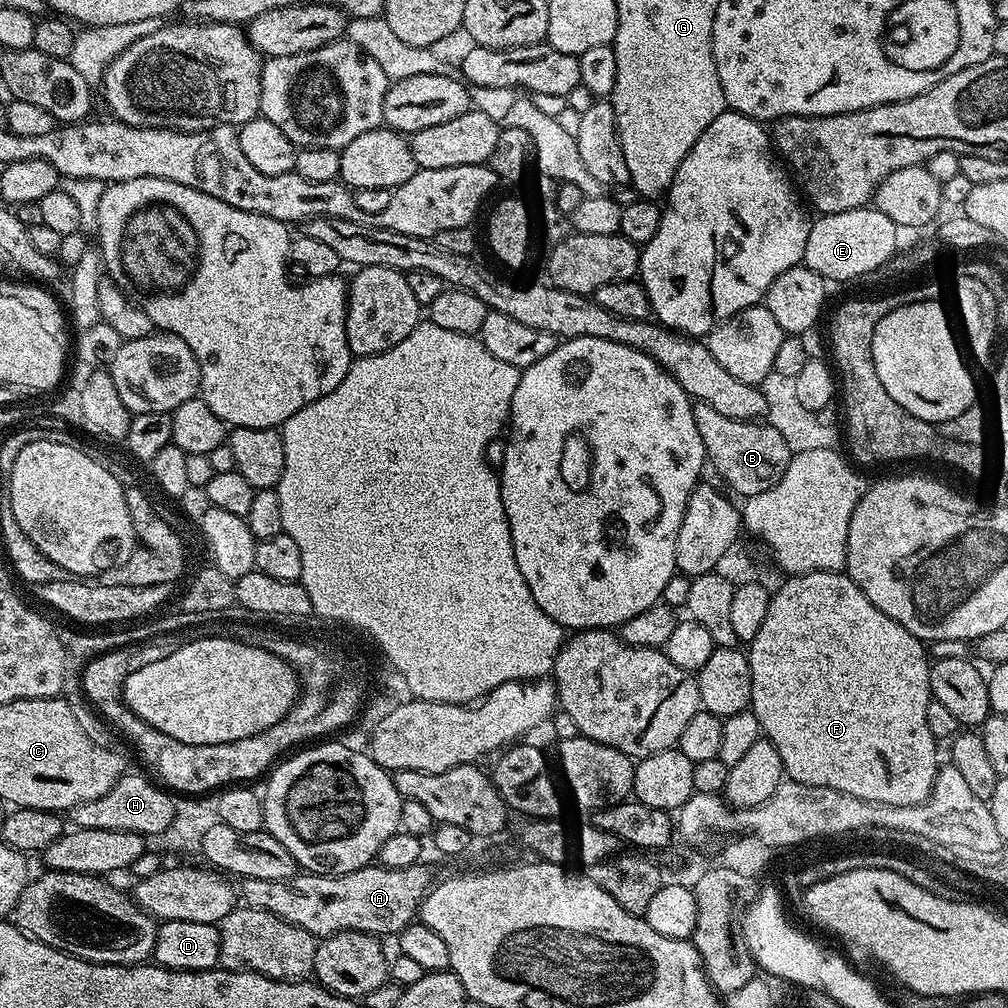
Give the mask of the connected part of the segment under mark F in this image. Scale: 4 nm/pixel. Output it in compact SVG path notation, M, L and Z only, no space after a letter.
M803 572L800 576L789 575L777 592L771 593L769 609L763 619L761 629L747 645L746 655L750 662L752 679L752 702L750 710L758 718L761 733L772 743L774 750L782 758L785 777L806 786L826 786L830 790L866 802L889 804L892 807L916 807L928 799L935 784L938 761L936 747L938 741L926 726L926 706L932 700L930 690L930 656L925 645L910 630L898 626L894 618L882 614L862 590L844 572Z

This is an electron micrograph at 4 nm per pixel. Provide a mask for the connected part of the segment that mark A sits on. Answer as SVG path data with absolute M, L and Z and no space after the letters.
M373 862L367 868L359 868L341 876L323 876L317 872L304 872L288 880L245 880L242 900L247 907L261 908L317 938L332 936L335 932L367 932L377 938L399 933L405 923L417 915L420 901L429 887L428 868L423 862L410 864L405 868L381 868Z

